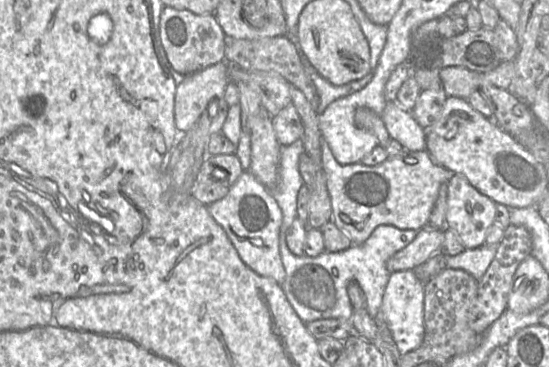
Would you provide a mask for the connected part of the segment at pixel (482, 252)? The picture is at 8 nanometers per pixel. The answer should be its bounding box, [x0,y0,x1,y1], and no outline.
[444,244,498,281]

